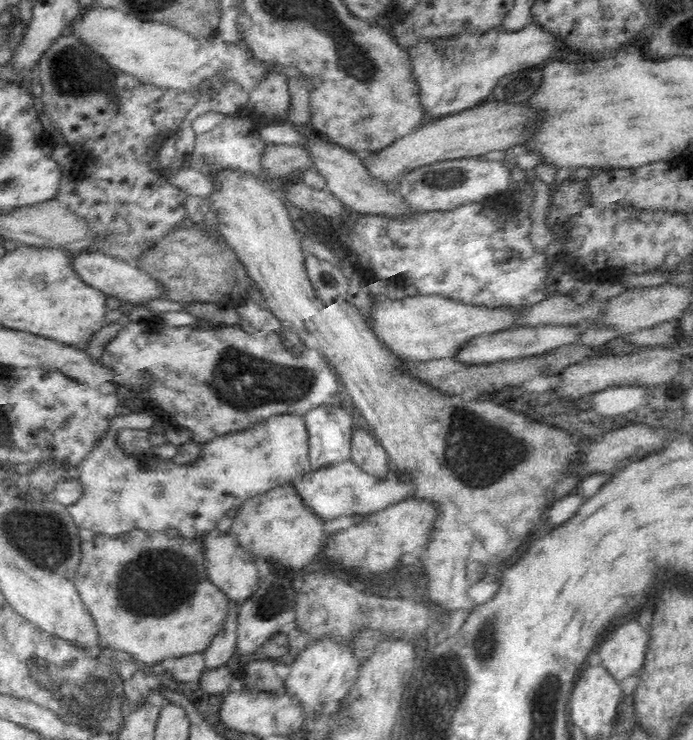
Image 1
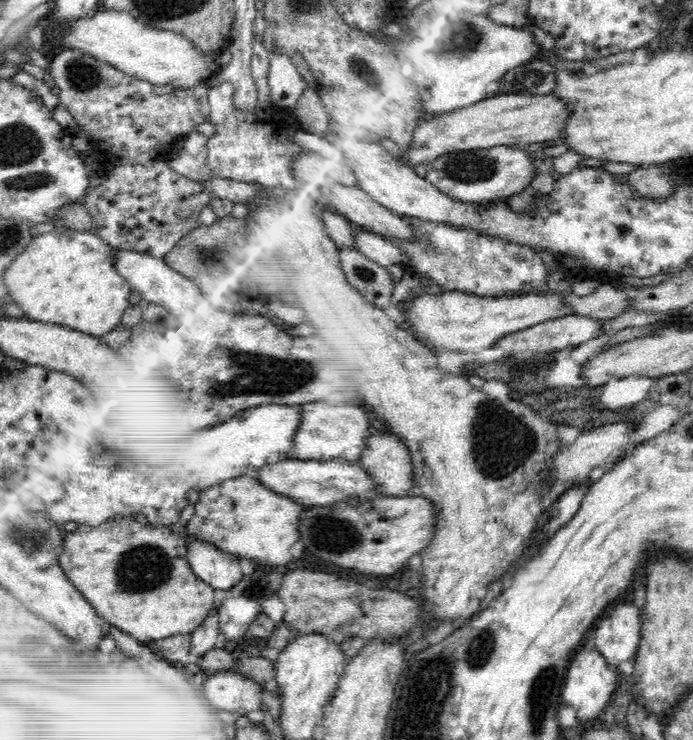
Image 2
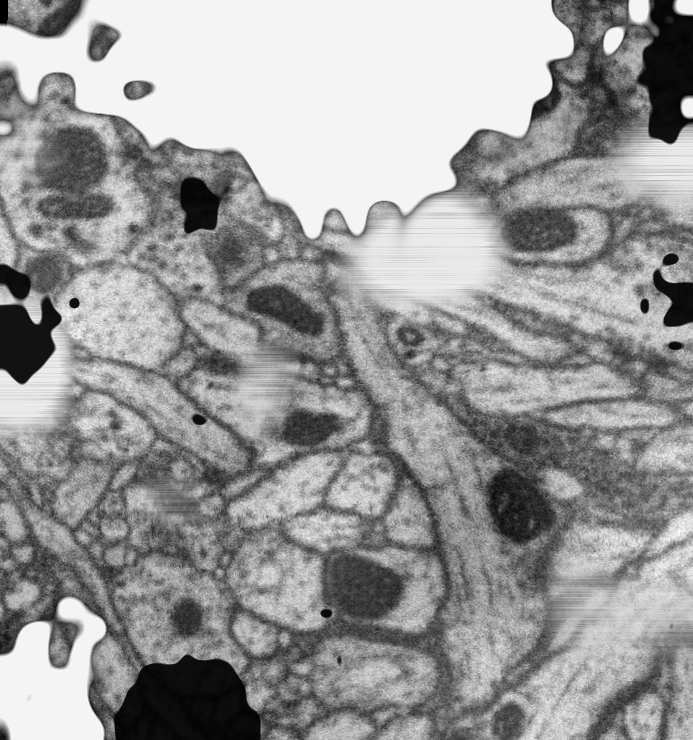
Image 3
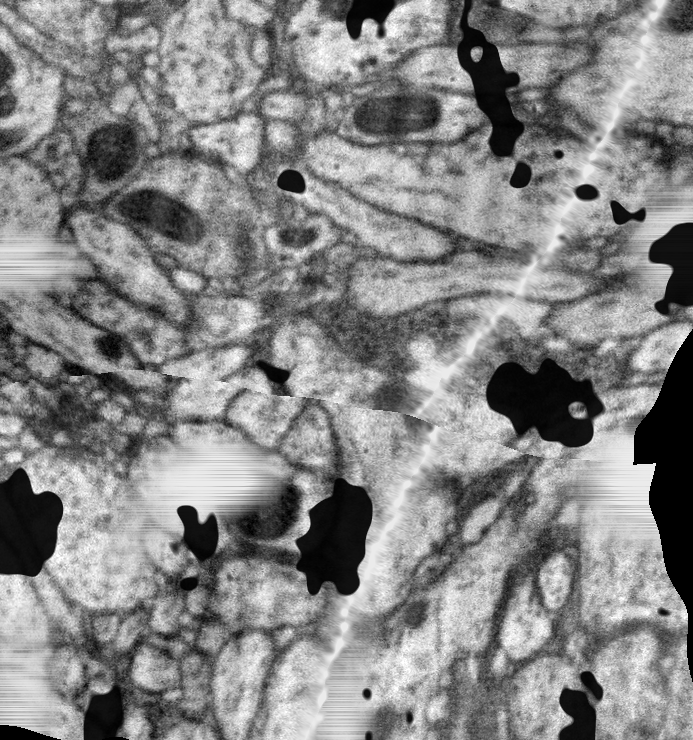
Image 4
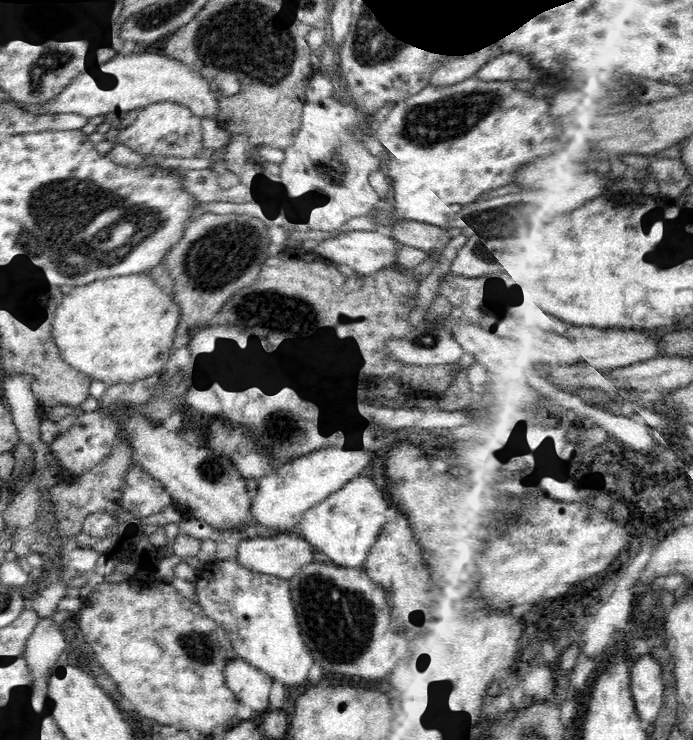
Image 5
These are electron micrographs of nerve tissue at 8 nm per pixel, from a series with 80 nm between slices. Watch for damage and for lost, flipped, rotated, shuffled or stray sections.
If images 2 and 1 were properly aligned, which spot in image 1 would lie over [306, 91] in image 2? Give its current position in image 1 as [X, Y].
[298, 84]

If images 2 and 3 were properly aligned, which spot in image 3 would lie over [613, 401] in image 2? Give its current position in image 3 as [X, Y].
[643, 496]

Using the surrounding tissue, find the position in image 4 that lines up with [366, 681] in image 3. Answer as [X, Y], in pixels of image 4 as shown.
[265, 594]

